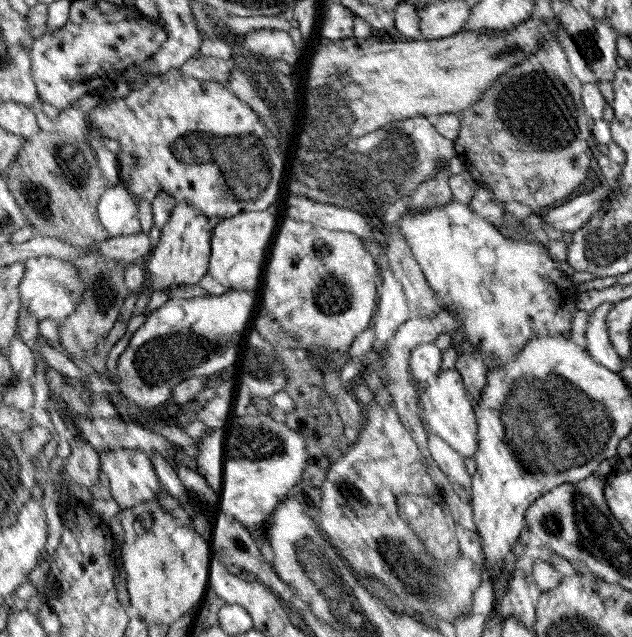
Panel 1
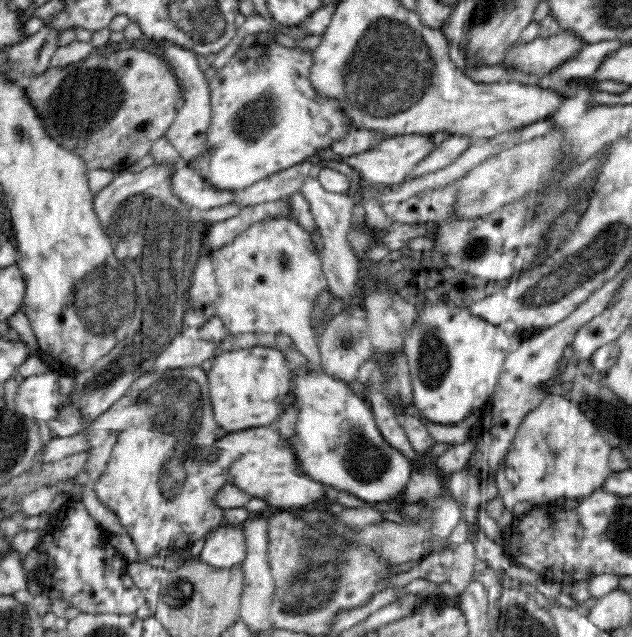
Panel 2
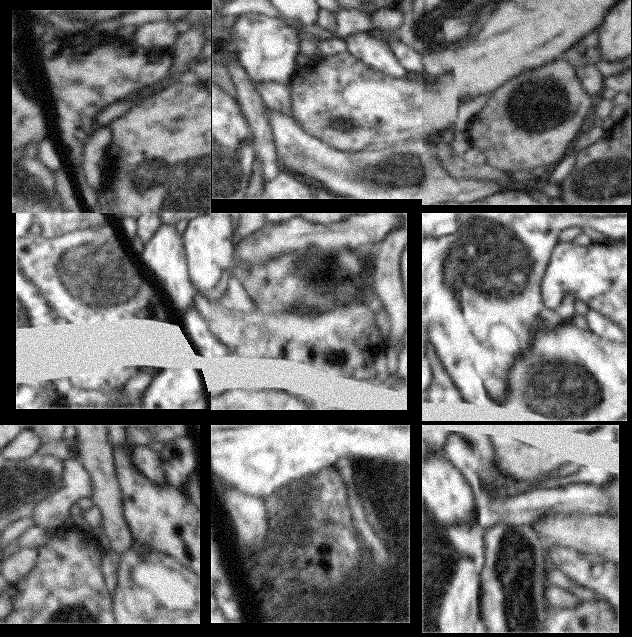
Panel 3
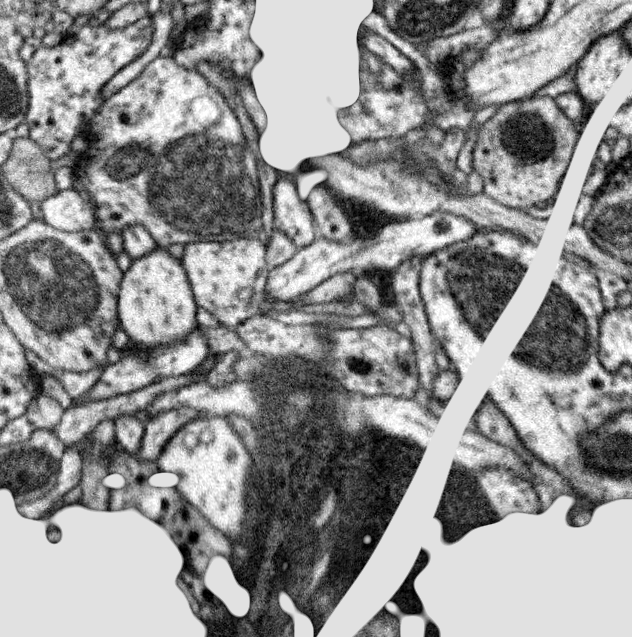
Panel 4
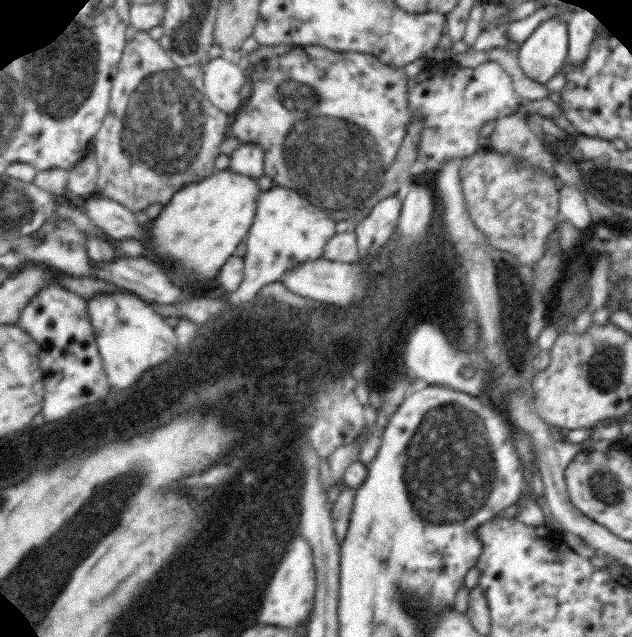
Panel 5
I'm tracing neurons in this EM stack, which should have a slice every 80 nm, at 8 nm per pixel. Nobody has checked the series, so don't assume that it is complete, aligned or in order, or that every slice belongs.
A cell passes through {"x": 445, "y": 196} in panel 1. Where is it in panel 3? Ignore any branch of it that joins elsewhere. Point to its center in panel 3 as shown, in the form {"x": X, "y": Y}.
{"x": 387, "y": 280}

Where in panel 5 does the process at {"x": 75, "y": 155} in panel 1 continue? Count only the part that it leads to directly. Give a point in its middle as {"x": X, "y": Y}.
{"x": 236, "y": 22}

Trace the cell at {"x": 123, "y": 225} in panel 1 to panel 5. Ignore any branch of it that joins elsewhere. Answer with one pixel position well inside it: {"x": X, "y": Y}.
{"x": 222, "y": 80}

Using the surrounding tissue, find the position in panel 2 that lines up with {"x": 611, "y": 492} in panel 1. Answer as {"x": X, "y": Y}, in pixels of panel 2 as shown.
{"x": 448, "y": 5}

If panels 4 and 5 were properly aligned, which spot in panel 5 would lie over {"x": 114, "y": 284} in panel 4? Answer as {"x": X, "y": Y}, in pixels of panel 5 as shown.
{"x": 204, "y": 167}

